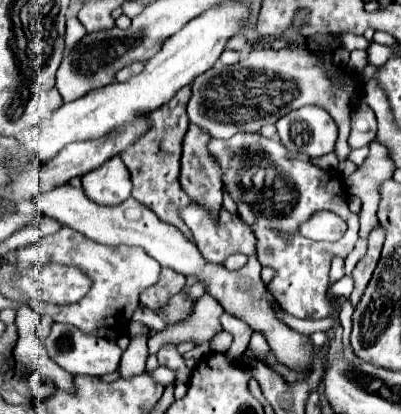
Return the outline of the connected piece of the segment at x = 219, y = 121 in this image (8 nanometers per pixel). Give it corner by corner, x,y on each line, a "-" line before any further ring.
305,46
293,48
265,48
253,50
249,56
241,58
235,66
213,66
209,72
197,76
193,82
193,96
189,100
189,120
203,128
211,138
231,138
237,132
257,132
265,124
275,124
281,116
291,110
297,110
307,104
315,104
325,108
339,128
337,138
337,158
347,160
349,148
349,116
353,106
361,100
357,82
345,74
343,68
337,66
343,80
333,82
325,72
325,60
321,60
319,52
313,52

